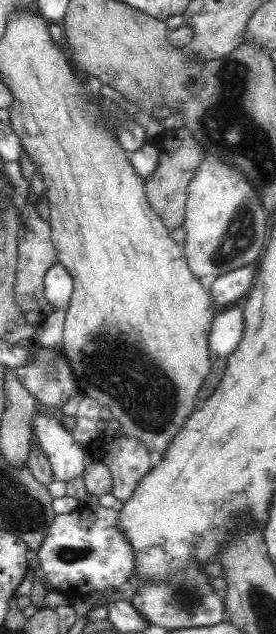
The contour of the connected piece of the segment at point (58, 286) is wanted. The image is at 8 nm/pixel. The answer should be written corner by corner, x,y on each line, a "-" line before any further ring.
53,264
43,278
43,297
53,310
65,307
70,303
74,291
73,279
61,264

